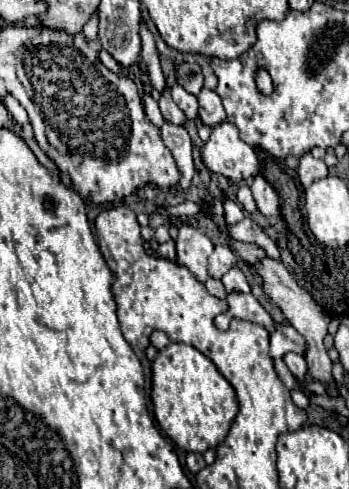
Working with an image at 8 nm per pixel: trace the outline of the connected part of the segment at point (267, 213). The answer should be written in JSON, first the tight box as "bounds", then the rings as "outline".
{"bounds":[250,177,280,217],"outline":[[[254,177],[254,183],[250,185],[252,189],[252,195],[254,195],[254,201],[258,205],[258,211],[264,215],[264,217],[272,217],[278,213],[278,205],[280,205],[280,199],[278,199],[278,193],[272,189],[272,185],[262,177]]]}

